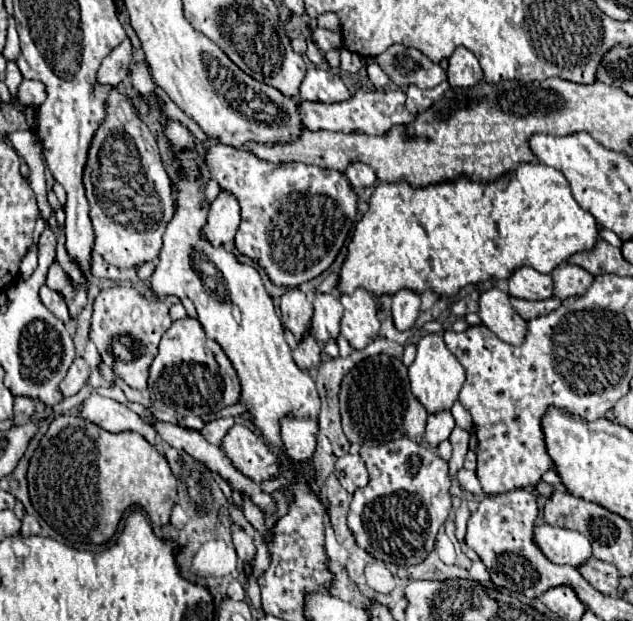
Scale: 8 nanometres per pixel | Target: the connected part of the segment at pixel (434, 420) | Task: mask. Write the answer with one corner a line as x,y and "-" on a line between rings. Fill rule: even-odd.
437,412
431,414
427,420
427,430
425,430
425,442
431,448
437,448
443,440
449,438
451,430
455,428
455,420
451,416
451,412

